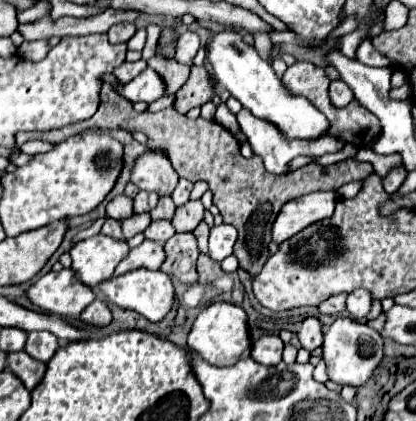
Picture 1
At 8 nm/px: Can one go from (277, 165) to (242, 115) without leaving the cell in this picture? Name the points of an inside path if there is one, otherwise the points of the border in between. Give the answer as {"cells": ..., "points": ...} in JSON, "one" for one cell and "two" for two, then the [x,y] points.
{"cells":"one","points":[[279,148]]}

